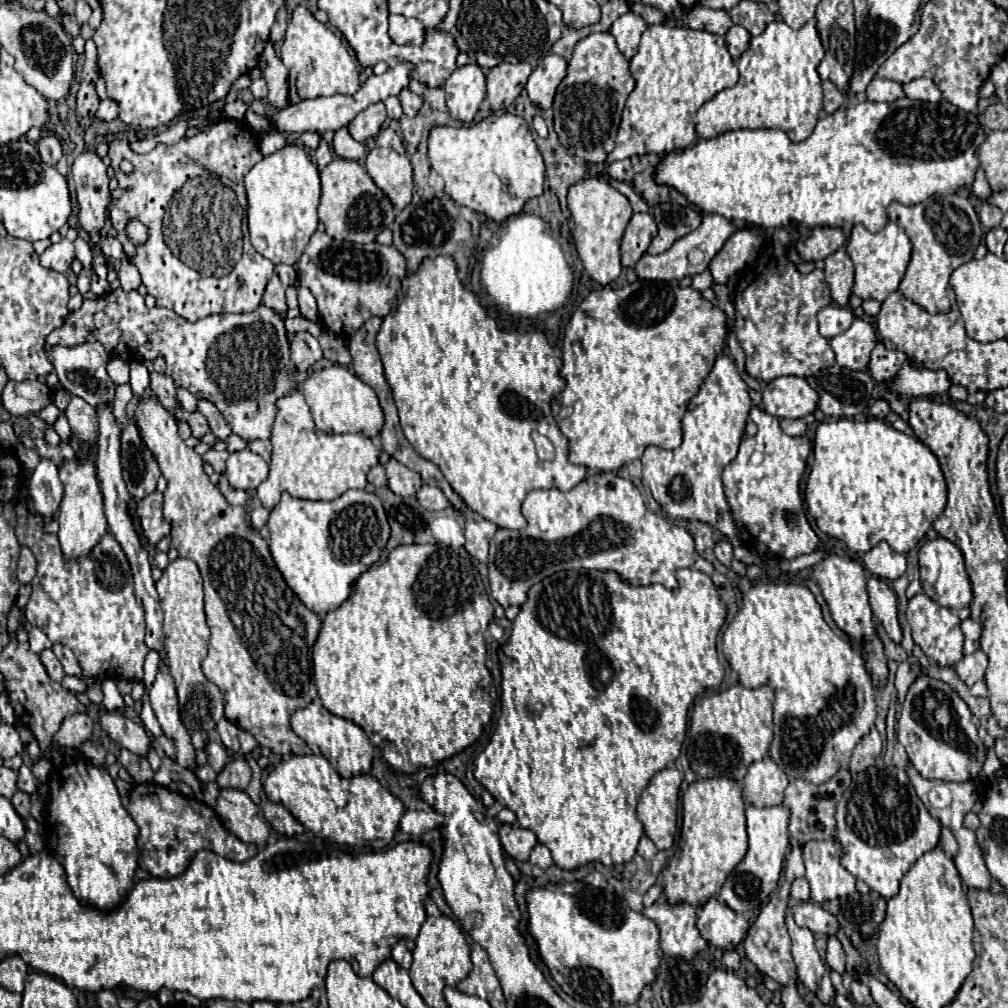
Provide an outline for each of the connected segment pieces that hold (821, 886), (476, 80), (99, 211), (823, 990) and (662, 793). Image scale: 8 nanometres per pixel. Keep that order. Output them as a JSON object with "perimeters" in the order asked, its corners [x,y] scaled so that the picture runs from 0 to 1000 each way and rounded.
{"perimeters":[[[[806,834],[798,840],[800,872],[804,876],[804,894],[817,896],[847,886],[847,868],[833,858],[833,840],[829,834]]],[[[474,64],[454,66],[440,82],[440,88],[444,112],[458,122],[466,122],[482,94],[480,72]]],[[[83,150],[71,164],[73,189],[77,199],[77,223],[87,231],[99,231],[109,201],[107,168],[93,150]]],[[[786,904],[780,906],[780,918],[782,918],[784,932],[786,932],[786,949],[792,959],[792,973],[798,975],[804,983],[810,983],[810,989],[815,995],[827,993],[827,977],[823,973],[817,953],[813,951],[810,943],[804,922],[792,920],[788,916]]],[[[661,761],[647,771],[633,793],[633,813],[653,842],[665,842],[669,838],[677,771],[679,769],[671,761]]]]}

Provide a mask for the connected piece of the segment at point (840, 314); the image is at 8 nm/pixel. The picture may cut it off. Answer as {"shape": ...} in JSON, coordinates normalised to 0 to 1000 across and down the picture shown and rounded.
{"shape":[[[821,303],[812,311],[812,324],[813,324],[813,332],[819,336],[825,336],[833,330],[837,330],[843,320],[845,320],[847,313],[841,305],[829,305],[829,303]]]}

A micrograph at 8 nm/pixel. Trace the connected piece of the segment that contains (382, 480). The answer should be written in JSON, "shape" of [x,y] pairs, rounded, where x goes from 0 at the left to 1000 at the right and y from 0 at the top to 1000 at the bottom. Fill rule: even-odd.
{"shape":[[[377,459],[365,467],[365,477],[369,481],[373,481],[373,483],[381,483],[383,481],[383,467],[381,467],[381,463]]]}

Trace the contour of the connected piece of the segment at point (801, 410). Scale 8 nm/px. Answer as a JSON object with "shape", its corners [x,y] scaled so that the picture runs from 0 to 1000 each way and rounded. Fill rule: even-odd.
{"shape":[[[772,374],[756,388],[756,406],[772,416],[794,416],[808,410],[812,396],[798,374]]]}

